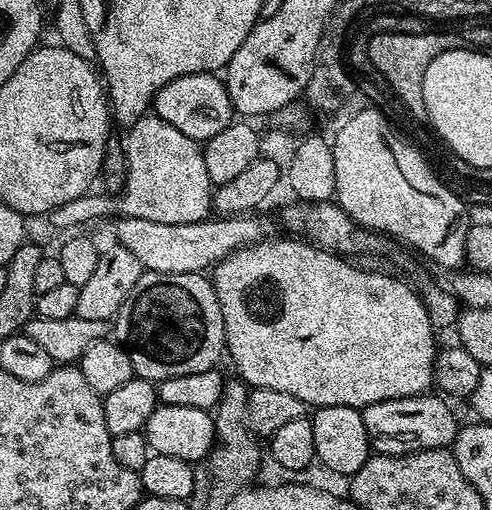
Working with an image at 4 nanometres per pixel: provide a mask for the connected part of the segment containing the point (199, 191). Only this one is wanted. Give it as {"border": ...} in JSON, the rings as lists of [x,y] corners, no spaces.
{"border":[[[147,114],[139,118],[131,127],[127,129],[126,140],[122,142],[125,154],[126,171],[121,187],[120,202],[97,192],[89,192],[76,200],[67,201],[66,204],[59,205],[48,215],[48,221],[60,229],[68,230],[76,226],[82,226],[90,220],[98,220],[106,216],[113,217],[118,211],[123,217],[157,221],[160,224],[190,224],[205,221],[212,212],[212,192],[213,185],[207,175],[204,152],[201,145],[192,138],[185,136],[174,128],[173,125],[166,124],[164,120],[155,114]]]}

